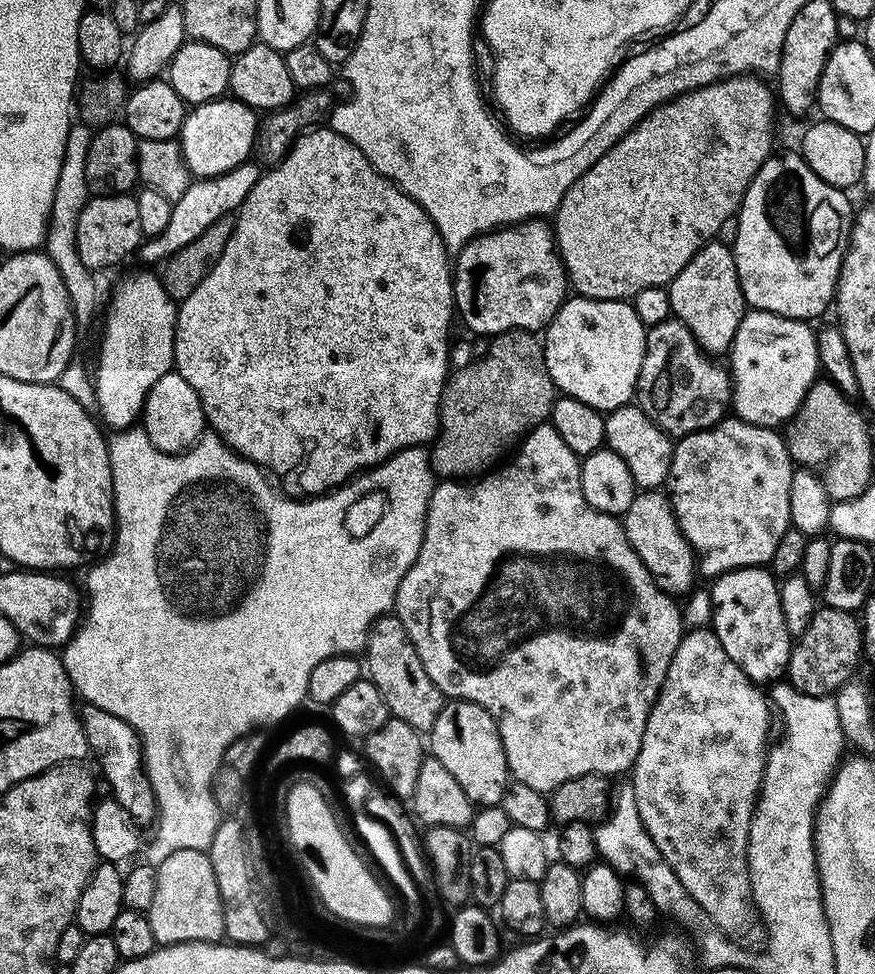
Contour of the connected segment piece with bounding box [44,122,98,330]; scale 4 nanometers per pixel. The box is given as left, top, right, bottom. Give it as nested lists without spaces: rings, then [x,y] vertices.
[[[81,122],[73,123],[67,132],[66,150],[63,152],[62,168],[58,174],[58,185],[54,188],[54,202],[51,203],[51,214],[48,218],[48,229],[45,232],[44,251],[62,274],[67,297],[70,298],[71,310],[75,316],[77,329],[84,330],[92,320],[98,304],[98,290],[95,276],[88,269],[77,250],[77,222],[82,210],[90,199],[86,182],[86,153],[92,141],[93,129]]]

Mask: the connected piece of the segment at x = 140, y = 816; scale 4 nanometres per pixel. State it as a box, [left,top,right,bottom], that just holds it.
[79,703,157,826]

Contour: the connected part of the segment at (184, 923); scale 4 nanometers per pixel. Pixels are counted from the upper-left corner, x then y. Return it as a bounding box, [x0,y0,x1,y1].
[146,850,225,945]

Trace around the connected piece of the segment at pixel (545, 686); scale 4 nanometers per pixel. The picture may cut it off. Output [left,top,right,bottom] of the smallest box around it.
[394,422,686,794]

